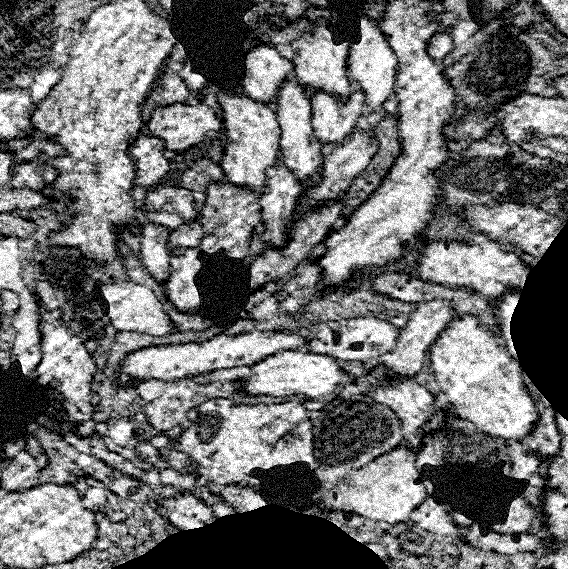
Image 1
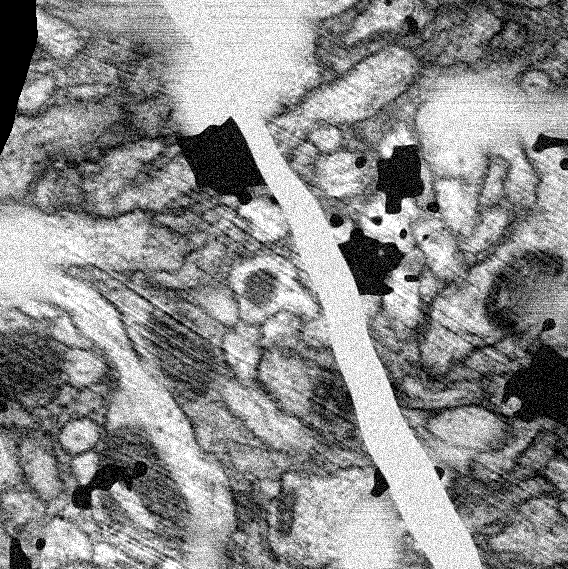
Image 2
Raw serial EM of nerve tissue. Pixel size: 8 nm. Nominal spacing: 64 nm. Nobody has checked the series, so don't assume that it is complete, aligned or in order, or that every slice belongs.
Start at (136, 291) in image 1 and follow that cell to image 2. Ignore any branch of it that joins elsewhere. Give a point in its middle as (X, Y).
(282, 433)

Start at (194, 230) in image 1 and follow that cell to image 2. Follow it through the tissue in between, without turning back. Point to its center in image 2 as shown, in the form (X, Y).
(283, 331)

